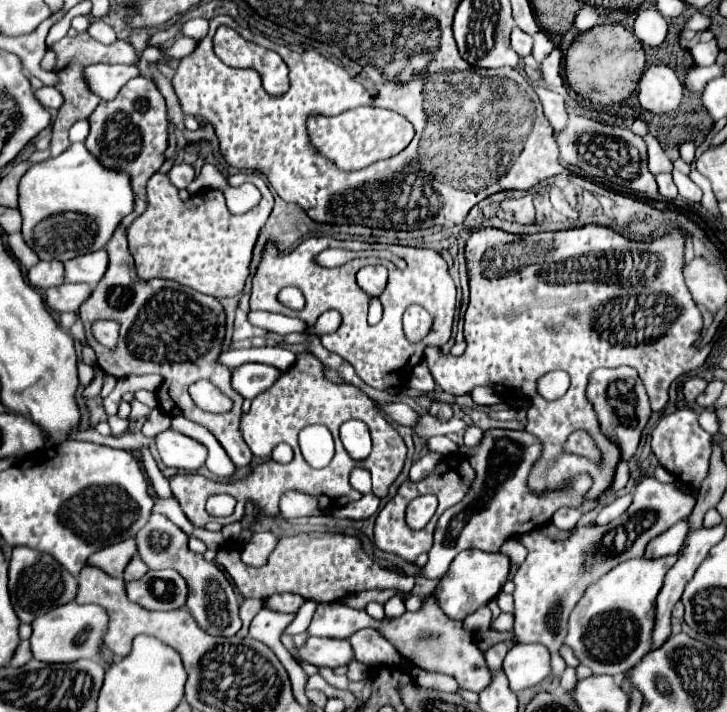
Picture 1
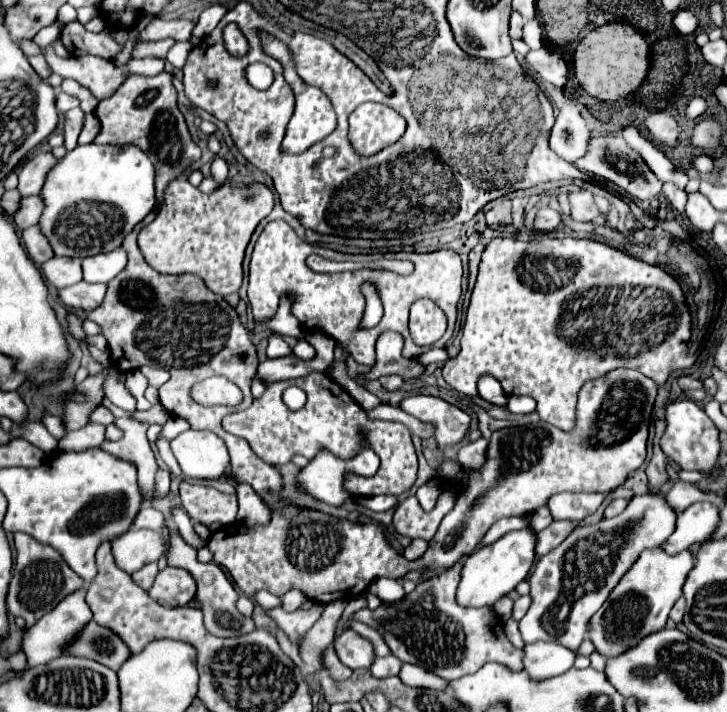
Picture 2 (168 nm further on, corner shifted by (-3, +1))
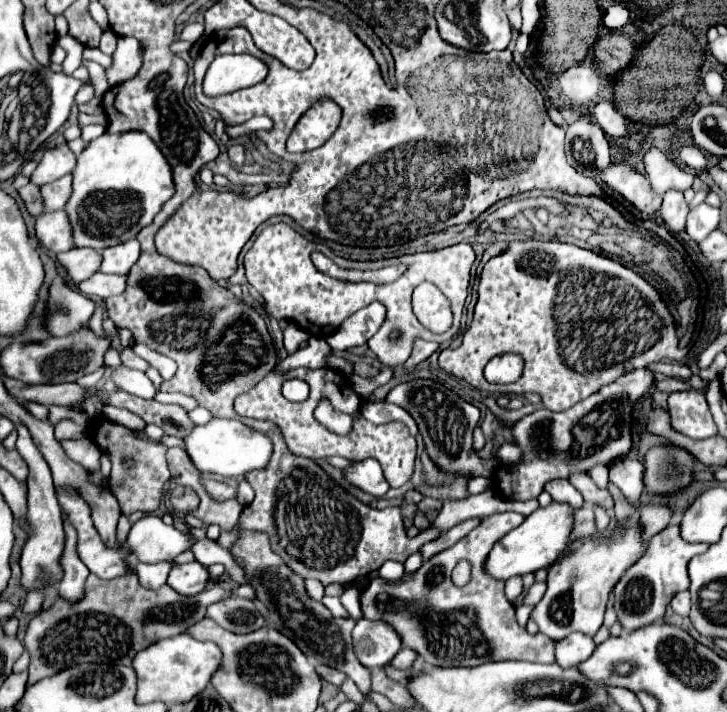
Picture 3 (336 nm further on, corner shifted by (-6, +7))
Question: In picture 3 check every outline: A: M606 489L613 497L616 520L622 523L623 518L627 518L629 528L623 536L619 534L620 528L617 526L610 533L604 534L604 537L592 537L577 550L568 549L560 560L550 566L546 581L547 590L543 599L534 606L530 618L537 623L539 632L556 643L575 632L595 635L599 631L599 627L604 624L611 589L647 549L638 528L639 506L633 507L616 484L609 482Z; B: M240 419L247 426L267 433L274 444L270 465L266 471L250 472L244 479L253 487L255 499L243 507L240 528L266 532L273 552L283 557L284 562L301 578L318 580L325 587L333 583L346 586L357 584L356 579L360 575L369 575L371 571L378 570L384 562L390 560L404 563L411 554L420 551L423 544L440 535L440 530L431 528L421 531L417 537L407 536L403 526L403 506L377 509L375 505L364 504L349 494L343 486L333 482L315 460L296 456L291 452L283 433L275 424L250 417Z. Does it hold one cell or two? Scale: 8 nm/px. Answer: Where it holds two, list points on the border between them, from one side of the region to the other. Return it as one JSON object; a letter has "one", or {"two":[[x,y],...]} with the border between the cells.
{"A":"one","B":"one"}

